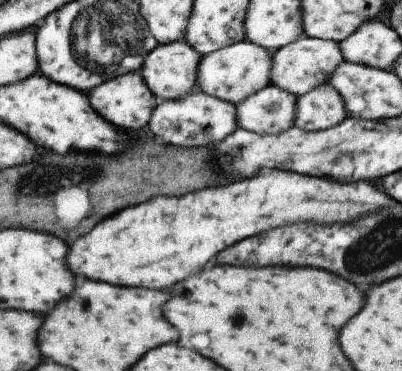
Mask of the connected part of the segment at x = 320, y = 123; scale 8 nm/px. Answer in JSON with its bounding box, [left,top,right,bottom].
[294,83,349,132]

